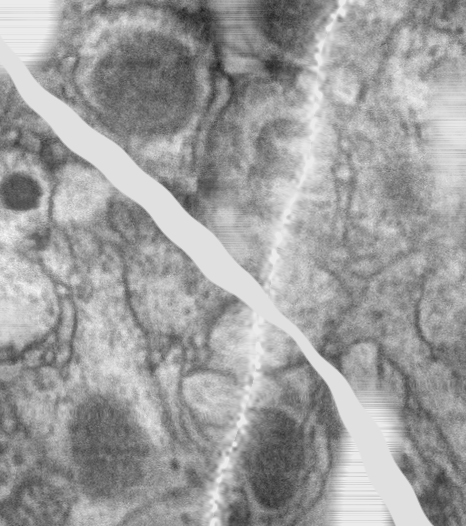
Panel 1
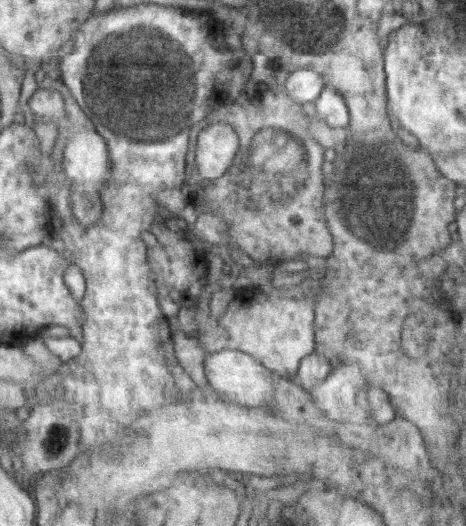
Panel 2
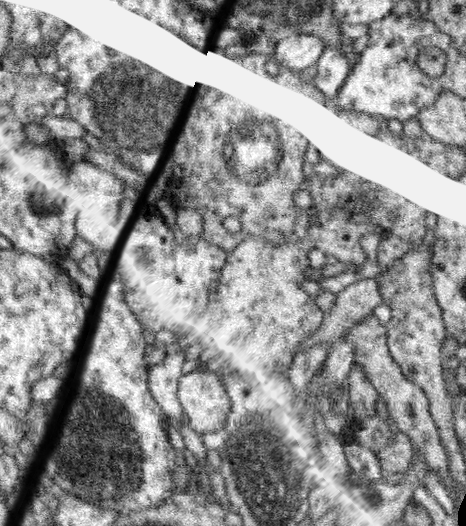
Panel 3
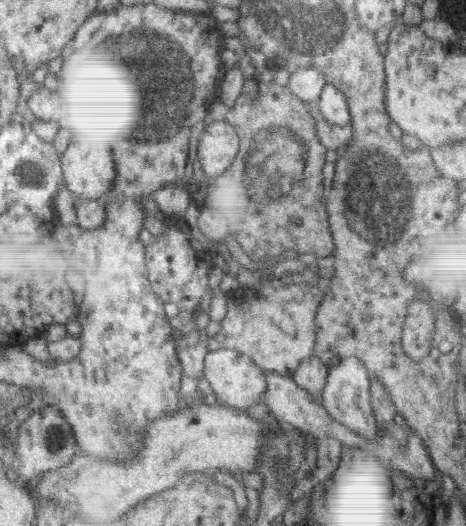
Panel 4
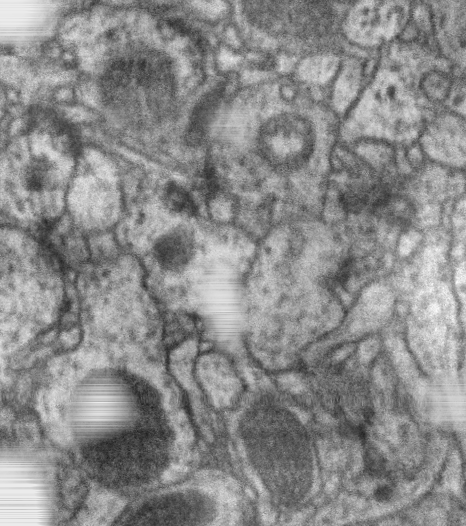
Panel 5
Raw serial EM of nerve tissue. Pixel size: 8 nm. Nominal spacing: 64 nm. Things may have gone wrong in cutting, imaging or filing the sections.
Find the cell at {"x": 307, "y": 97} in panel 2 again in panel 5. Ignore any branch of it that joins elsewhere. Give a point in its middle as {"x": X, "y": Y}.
{"x": 322, "y": 68}

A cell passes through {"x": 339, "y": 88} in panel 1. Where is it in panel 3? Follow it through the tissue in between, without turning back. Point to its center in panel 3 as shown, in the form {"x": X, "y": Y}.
{"x": 333, "y": 69}

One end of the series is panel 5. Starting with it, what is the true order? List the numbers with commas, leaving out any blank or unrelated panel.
5, 3, 1, 4, 2

